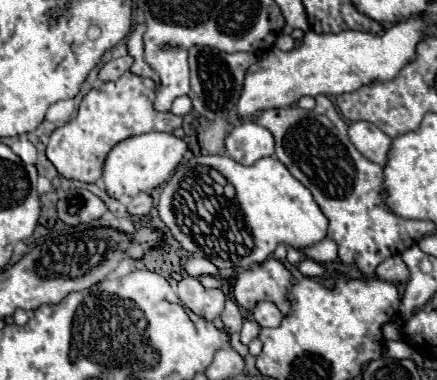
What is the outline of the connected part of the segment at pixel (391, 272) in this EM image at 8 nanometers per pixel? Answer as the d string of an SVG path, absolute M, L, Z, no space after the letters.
M401 256L387 258L383 264L379 264L375 274L379 280L387 280L387 282L407 282L411 278L411 272L407 264L403 264Z

